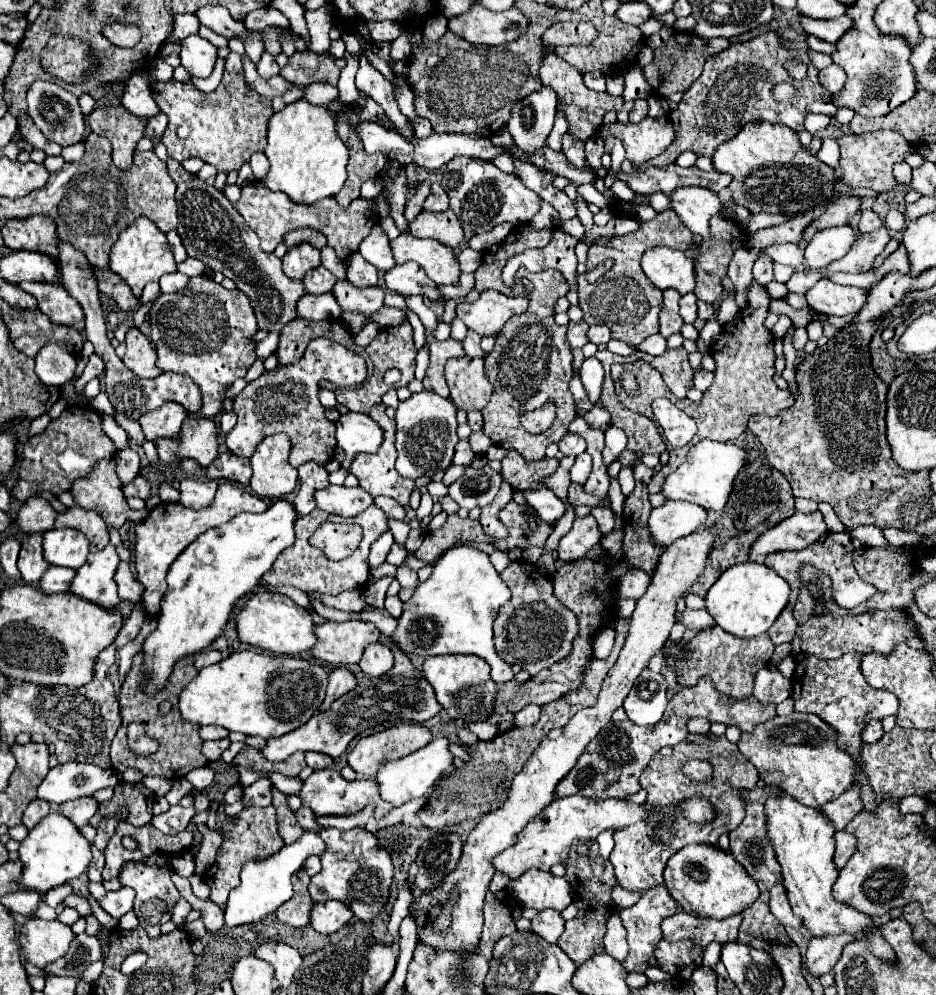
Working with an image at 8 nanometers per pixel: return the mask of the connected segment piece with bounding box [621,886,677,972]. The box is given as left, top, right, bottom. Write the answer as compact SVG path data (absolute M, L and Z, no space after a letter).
M657 886L657 888L643 892L639 898L639 904L635 904L633 908L621 910L621 920L623 920L623 926L627 928L627 942L629 942L629 954L623 960L623 966L629 972L645 972L649 966L653 966L655 948L657 948L659 940L663 940L661 920L675 912L677 912L677 902L671 898L671 894L667 892L665 886Z

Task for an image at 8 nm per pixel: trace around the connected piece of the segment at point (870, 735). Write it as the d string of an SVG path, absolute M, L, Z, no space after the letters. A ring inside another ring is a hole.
M871 720L871 722L865 724L861 738L863 738L863 742L877 742L881 736L883 736L881 720Z

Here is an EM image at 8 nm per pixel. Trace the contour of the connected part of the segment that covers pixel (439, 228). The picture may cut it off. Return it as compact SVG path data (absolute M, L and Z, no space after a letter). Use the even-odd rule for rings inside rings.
M421 212L411 224L411 234L417 238L435 238L449 248L457 248L463 242L463 228L459 218L447 212Z

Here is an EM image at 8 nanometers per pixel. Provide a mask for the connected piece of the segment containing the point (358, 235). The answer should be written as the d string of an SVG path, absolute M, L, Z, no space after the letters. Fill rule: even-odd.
M249 182L247 186L243 186L241 198L233 206L251 226L251 230L255 230L255 234L261 238L263 252L273 252L275 246L283 242L285 232L291 232L297 228L313 228L327 236L329 246L337 252L339 258L347 258L351 252L357 252L361 240L379 222L379 218L371 210L371 200L357 198L345 208L335 198L325 198L311 206L303 206L303 204L291 204L291 200L283 192L271 192L261 182Z

